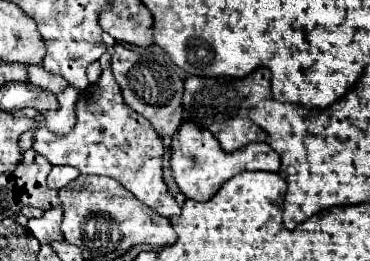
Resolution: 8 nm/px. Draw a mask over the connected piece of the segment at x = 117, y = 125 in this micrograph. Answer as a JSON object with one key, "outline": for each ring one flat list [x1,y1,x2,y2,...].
{"outline":[[103,53,99,63,99,81,89,85,79,95,75,127,67,135,55,135,47,127,39,127,35,133,33,149,41,153,51,165,71,165,77,167,81,173,107,175,117,179,127,191,131,191,139,201,143,201,159,215,179,215,181,207,169,195,167,185,163,181,161,137,153,131,147,119,129,109,129,105,123,101,121,89,117,87,111,73,111,55]]}

